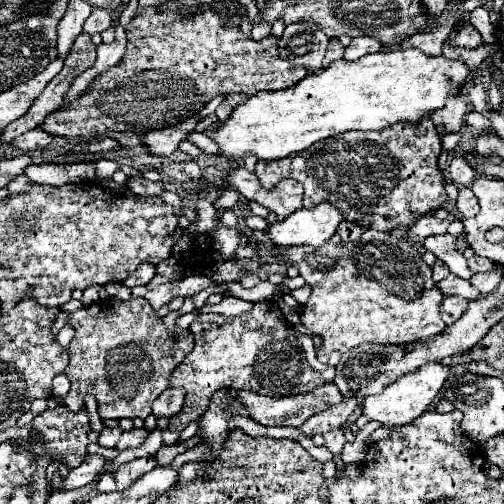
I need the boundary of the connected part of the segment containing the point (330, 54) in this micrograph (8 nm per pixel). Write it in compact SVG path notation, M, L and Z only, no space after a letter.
M339 38L331 40L329 50L327 50L327 54L325 54L325 60L323 60L323 68L327 68L331 62L335 62L335 60L343 58L343 52L345 52L345 46L341 46L341 44L339 44Z

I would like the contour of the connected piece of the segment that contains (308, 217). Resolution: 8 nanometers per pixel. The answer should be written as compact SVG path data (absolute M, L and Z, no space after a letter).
M319 204L315 208L299 208L285 220L277 220L269 226L267 238L277 246L323 246L335 232L343 214L331 204Z

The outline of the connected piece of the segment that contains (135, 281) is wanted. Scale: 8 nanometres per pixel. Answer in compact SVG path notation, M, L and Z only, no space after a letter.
M141 264L133 276L129 276L123 284L133 288L133 286L147 286L151 278L155 276L155 266L153 264Z

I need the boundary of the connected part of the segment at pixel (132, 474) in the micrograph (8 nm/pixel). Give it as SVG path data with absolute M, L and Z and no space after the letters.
M145 456L145 458L137 458L133 462L121 464L115 470L115 480L117 480L117 490L127 488L127 484L135 482L139 476L151 472L151 468L155 468L155 458L153 456Z

